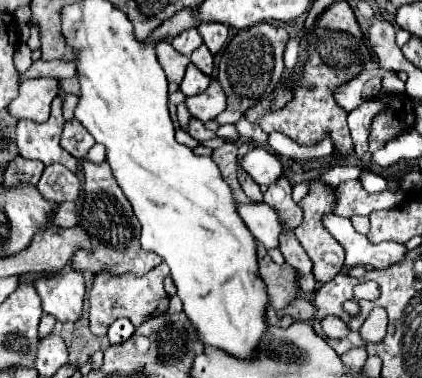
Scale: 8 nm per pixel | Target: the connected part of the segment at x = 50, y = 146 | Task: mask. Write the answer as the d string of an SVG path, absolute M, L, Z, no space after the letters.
M55 98L53 104L51 104L51 116L47 122L43 124L31 124L31 122L19 122L17 124L17 146L19 146L19 152L23 158L37 158L41 160L45 166L49 164L63 164L67 166L69 170L77 172L79 168L79 160L73 158L69 152L65 152L61 146L59 146L59 136L63 132L63 126L65 126L65 120L63 120L63 114L61 114L61 98Z

